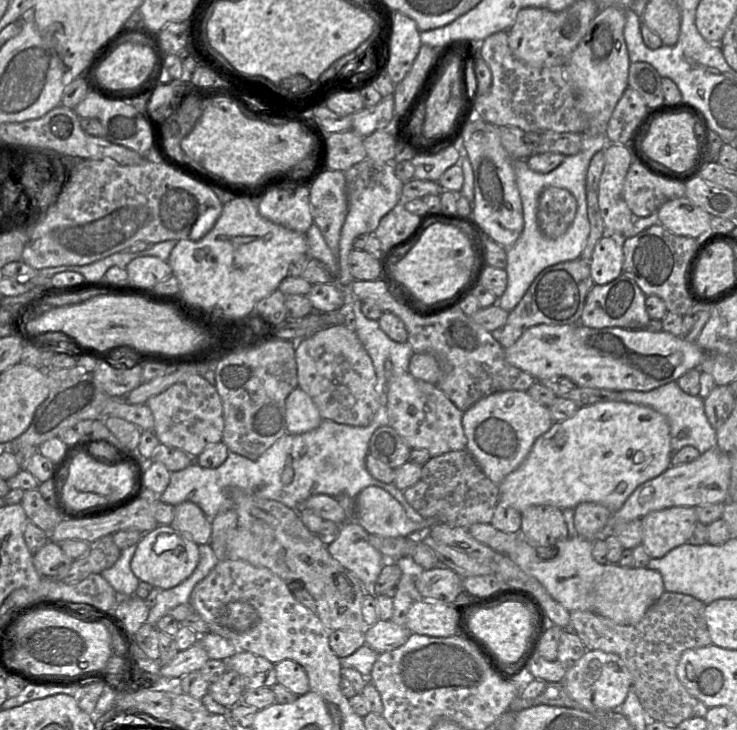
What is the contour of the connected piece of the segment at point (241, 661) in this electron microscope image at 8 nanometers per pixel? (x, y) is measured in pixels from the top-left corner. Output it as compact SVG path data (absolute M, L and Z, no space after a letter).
M238 651L235 655L222 659L227 670L233 669L245 680L245 691L259 687L272 687L277 682L275 664L262 656L248 651Z

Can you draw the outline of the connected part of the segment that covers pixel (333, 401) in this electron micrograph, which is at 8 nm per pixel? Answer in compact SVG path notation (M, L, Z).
M340 324L320 330L295 344L295 356L298 387L312 398L322 419L351 426L371 423L380 406L379 382L372 360L353 329Z

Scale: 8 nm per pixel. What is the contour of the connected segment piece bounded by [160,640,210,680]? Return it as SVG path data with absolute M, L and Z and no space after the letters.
M198 640L188 649L179 650L172 660L162 665L160 673L168 680L179 680L186 674L199 671L209 659L206 650Z

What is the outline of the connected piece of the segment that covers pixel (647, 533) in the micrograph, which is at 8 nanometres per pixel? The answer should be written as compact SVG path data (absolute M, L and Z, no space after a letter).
M670 507L641 518L642 545L651 558L661 558L688 542L698 518L693 507Z

